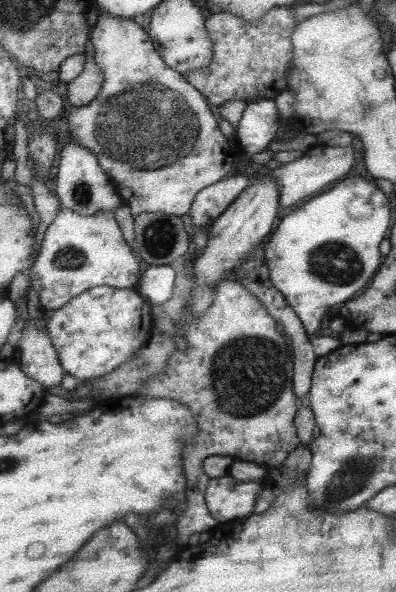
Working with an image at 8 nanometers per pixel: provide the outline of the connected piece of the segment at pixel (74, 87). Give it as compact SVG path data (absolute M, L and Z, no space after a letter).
M86 45L85 65L82 73L67 83L68 106L80 108L89 105L98 96L103 76L102 71L94 63L94 47Z

